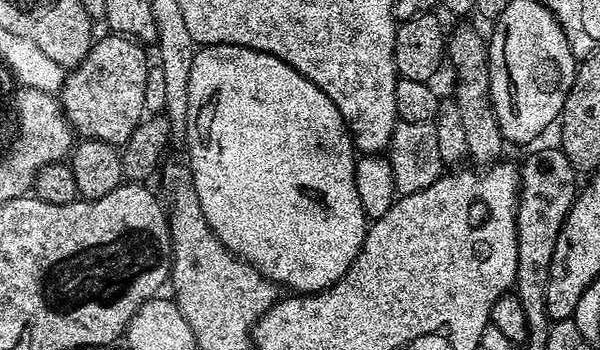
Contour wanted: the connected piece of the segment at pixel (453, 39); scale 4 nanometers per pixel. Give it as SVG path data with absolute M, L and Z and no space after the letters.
M464 26L461 30L451 31L446 42L446 58L456 69L456 96L454 103L462 114L463 130L466 131L468 158L476 161L475 165L487 168L501 161L500 154L506 149L506 143L498 128L498 120L492 107L490 92L490 72L488 71L488 44L485 35L480 35L472 26Z

